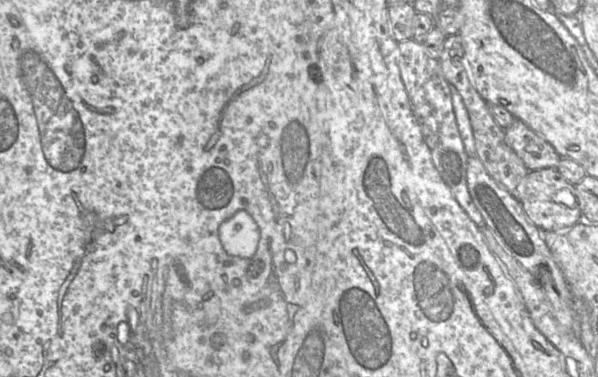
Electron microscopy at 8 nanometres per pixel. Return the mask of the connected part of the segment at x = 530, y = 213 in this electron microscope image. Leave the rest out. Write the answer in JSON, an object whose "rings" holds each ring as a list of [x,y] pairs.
{"rings":[[[555,168],[529,171],[521,182],[518,201],[528,220],[541,231],[570,229],[581,218],[575,186],[566,181]]]}

